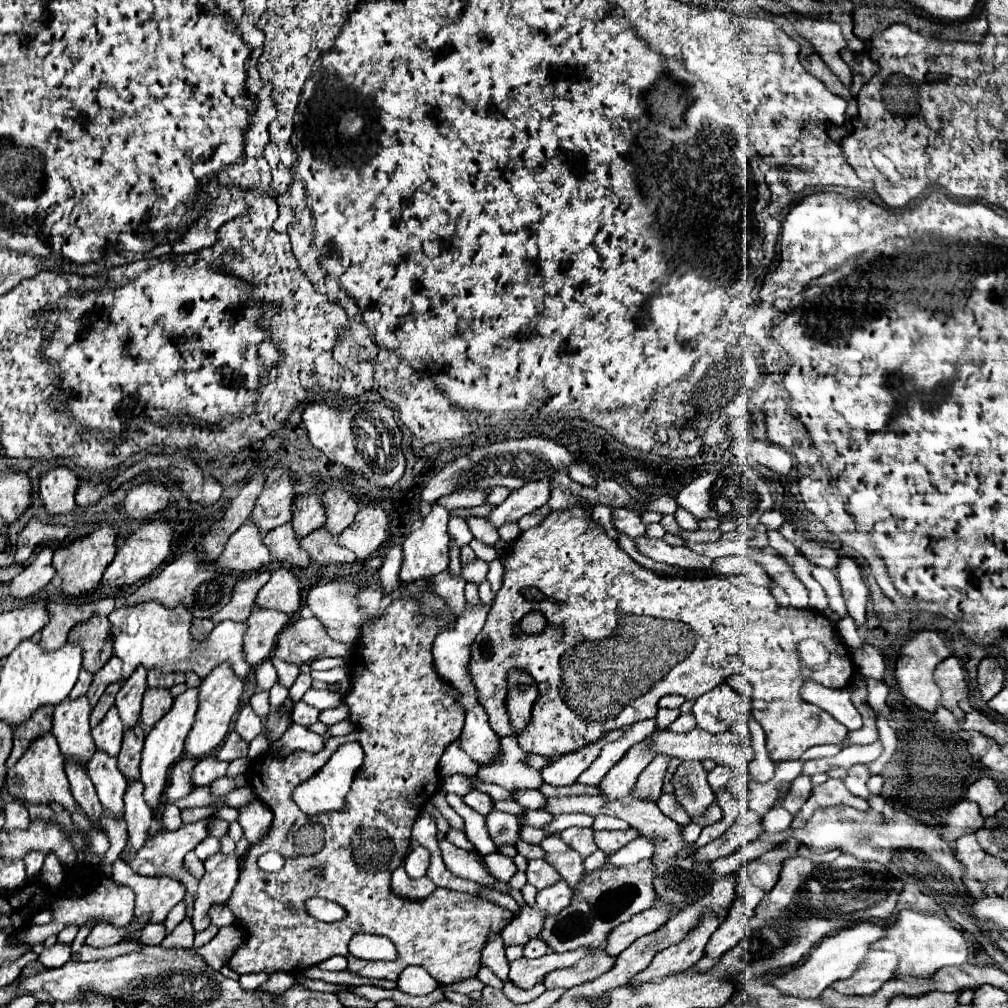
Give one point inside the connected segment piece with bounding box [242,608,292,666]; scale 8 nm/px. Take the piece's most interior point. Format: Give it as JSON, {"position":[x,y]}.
{"position":[262,627]}

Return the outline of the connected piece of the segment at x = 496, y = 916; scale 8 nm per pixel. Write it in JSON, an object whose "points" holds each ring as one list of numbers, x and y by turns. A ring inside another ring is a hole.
{"points":[[414,580,408,584,400,582,402,596,394,598,384,614,380,618,374,618,366,628,360,632,360,640,354,646,354,652,348,660,348,672,350,672,350,692,344,696,344,704,350,708,350,722,354,730,346,736,332,736,326,738,324,748,316,754,310,752,292,752,290,756,278,758,274,754,262,756,262,760,254,760,248,770,248,780,254,790,254,794,270,806,274,814,272,828,268,836,254,844,244,858,244,866,240,872,240,880,234,888,234,894,228,900,230,910,234,912,238,924,244,928,244,942,230,958,228,966,236,970,238,974,250,974,250,972,300,972,304,968,310,968,318,964,320,960,326,960,330,956,344,956,348,958,348,970,370,976,370,978,386,978,386,980,398,980,400,972,406,966,422,966,438,984,448,986,460,980,474,978,480,970,480,952,486,946,490,932,500,934,502,928,514,918,510,910,502,910,498,904,490,902,484,896,474,894,462,894,448,888,436,888,430,896,426,896,422,902,412,902,408,898,396,896,390,888,392,872,402,864,410,850,410,834,412,824,420,814,420,808,426,802,426,794,434,794,438,790,438,762,444,754,444,750,460,736,460,704,458,704,458,690,452,688,452,684,442,682,440,674,434,668,432,658,432,642,442,632,442,628,448,628,446,622,442,622,442,614,446,612,444,600,430,592,426,588,426,580],[358,740,364,748,364,764,356,772,352,790,346,796,346,808,338,814,328,814,328,818,322,818,320,822,312,822,310,816,304,816,292,796,292,790,312,778,332,756,332,752,346,744],[314,824,322,824,324,830,324,848,322,852,316,852,316,838,298,838,300,832,314,832],[362,830,380,830,382,832,382,852,368,852,362,842,356,840],[264,852,280,852,284,856,284,866,278,872,264,872,258,868,258,856],[308,866,320,866,324,870,322,876,314,876,308,872],[308,898,330,898,332,902,338,902,348,916,340,922,318,922,312,918,306,910],[356,932,368,932,368,934,380,934,388,936,398,952,398,958,392,962,372,962,372,960,356,960,346,944]]}

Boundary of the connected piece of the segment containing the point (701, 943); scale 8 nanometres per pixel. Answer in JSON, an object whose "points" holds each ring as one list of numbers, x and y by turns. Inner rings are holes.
{"points":[[706,914,700,920,700,924,692,932,688,932,688,936,680,944,658,952,654,956,654,960,650,962,650,966,644,968,642,972,638,972,634,977,631,986,636,988,636,986,650,982,654,978,662,978,668,974,678,974,678,972,690,970,704,956,704,948,710,940,712,932,720,926,720,922,722,922,720,918]]}

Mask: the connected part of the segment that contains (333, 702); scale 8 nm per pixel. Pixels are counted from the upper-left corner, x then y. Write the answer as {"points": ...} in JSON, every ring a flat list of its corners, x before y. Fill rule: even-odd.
{"points":[[310,688,310,692,306,692,306,696,302,696,302,700,318,710,326,710,326,708,336,708,342,704,342,696,338,692,330,692,330,690,314,690]]}

